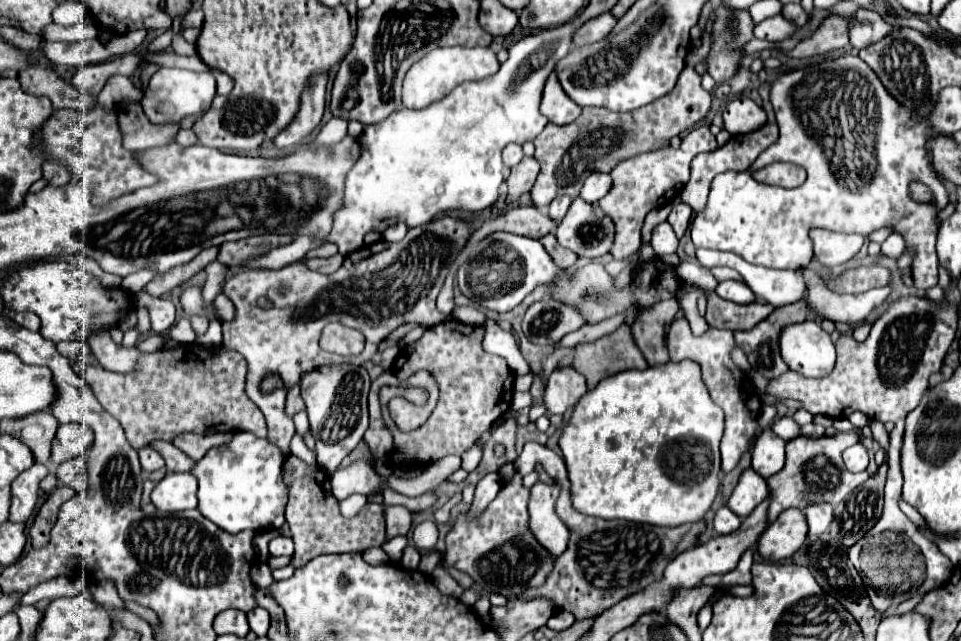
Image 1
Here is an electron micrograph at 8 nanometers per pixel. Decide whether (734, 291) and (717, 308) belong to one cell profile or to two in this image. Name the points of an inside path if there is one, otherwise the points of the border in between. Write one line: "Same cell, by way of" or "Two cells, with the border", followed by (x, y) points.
Two cells, with the border (715, 290), (716, 294), (718, 294), (720, 298), (723, 298), (724, 300), (729, 300), (730, 302), (735, 302), (736, 304), (750, 305), (758, 300)

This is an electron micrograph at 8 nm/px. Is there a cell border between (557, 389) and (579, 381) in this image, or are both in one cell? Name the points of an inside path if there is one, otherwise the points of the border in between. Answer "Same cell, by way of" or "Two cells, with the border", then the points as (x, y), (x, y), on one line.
Same cell, by way of (568, 386)

